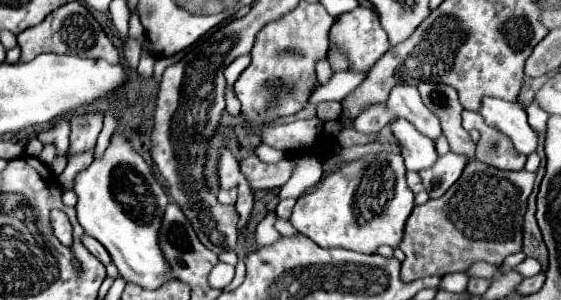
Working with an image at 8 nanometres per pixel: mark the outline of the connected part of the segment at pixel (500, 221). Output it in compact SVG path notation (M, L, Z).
M473 159L469 161L465 173L459 181L439 199L429 199L425 205L413 209L407 219L405 237L399 249L407 255L401 267L403 281L413 281L427 275L447 275L455 271L465 271L473 261L487 261L491 265L501 265L503 259L511 253L521 251L521 233L523 233L523 215L527 211L527 197L531 195L535 173L525 169L521 171L501 171L487 167L485 163Z

